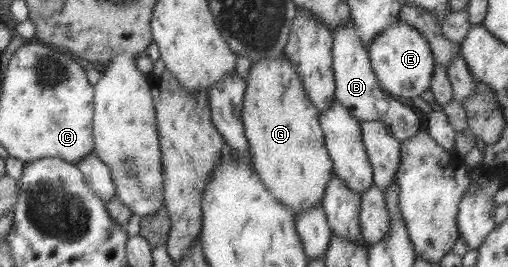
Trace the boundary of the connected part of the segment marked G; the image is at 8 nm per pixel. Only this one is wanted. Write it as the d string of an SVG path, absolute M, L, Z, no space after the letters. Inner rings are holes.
M284 54L275 58L263 57L252 64L245 80L242 120L255 172L273 196L291 207L294 214L313 208L315 204L322 204L327 182L331 178L332 161L319 123L319 110L310 103L295 64L287 60Z

